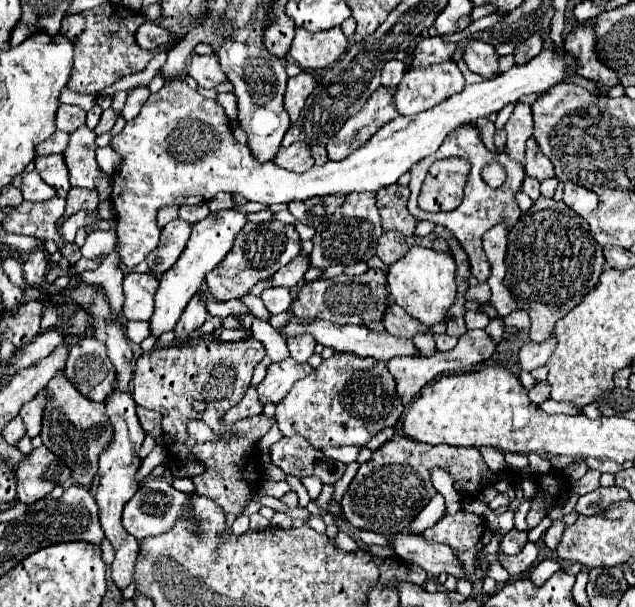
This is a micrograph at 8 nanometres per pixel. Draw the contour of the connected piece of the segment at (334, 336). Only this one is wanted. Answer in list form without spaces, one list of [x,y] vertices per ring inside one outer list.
[[[313,320],[309,324],[301,324],[301,322],[289,322],[285,324],[279,334],[283,338],[295,338],[297,334],[311,334],[319,344],[323,346],[331,346],[337,352],[353,352],[357,356],[371,356],[375,360],[381,362],[389,362],[395,356],[419,356],[419,350],[415,348],[415,344],[411,340],[403,340],[403,338],[395,338],[387,332],[371,332],[367,326],[353,326],[353,324],[333,324],[333,322],[325,322],[325,320]]]

